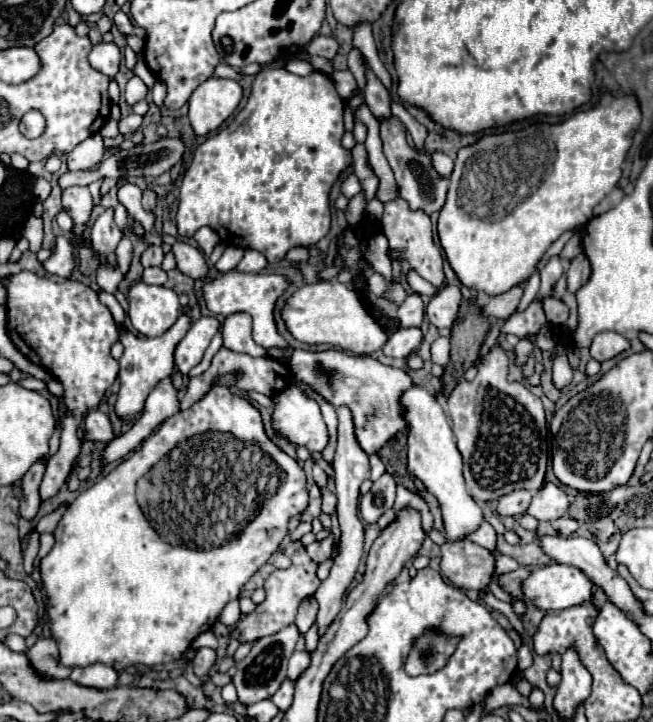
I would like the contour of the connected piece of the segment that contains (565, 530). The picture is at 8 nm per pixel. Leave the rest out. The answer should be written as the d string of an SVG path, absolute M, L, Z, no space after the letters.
M565 515L565 517L561 517L561 519L555 519L551 525L553 525L553 529L555 529L557 533L561 533L561 535L565 535L565 537L573 535L573 533L577 531L577 527L579 527L579 523L577 523L575 519L571 519L569 515Z

